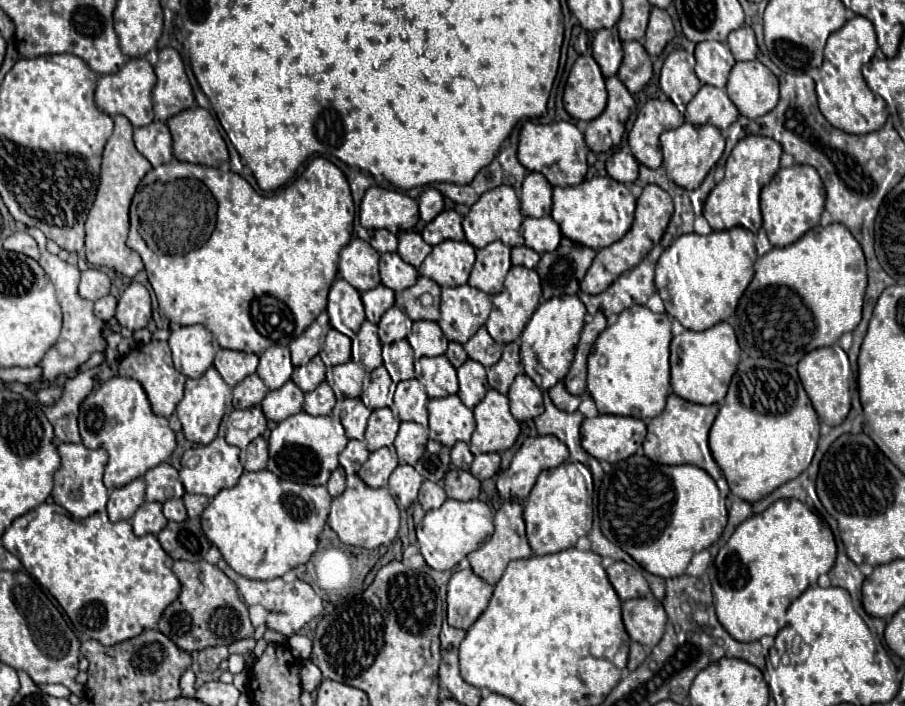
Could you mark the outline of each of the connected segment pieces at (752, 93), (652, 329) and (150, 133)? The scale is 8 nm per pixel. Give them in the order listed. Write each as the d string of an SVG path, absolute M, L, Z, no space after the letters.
M758 59L736 63L730 71L726 89L740 115L748 119L766 115L778 103L778 79Z
M634 305L618 315L618 321L606 327L594 343L594 349L587 360L587 390L598 413L626 415L636 419L652 419L664 411L666 397L670 393L670 319L666 313L652 313L648 307Z
M154 121L134 131L136 149L152 163L152 167L164 165L172 159L172 137L162 121Z

